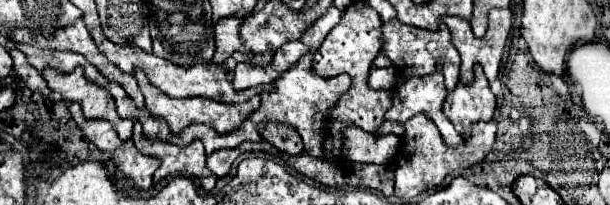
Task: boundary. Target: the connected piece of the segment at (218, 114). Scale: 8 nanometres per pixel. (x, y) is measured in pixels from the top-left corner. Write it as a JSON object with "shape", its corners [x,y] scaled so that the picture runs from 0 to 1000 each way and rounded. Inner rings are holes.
{"shape":[[[233,346],[223,356],[223,395],[226,395],[230,444],[233,444],[236,483],[239,483],[239,532],[246,541],[246,561],[249,561],[249,571],[259,571],[259,580],[269,580],[269,590],[275,600],[275,620],[279,620],[282,649],[295,649],[295,639],[298,639],[302,620],[308,620],[308,610],[331,600],[331,610],[351,620],[357,649],[367,659],[367,649],[377,649],[377,639],[384,639],[384,629],[397,620],[397,600],[426,522],[426,473],[423,473],[423,463],[413,473],[413,483],[407,483],[407,493],[397,502],[397,512],[367,512],[367,502],[354,502],[354,493],[344,493],[344,483],[321,483],[321,473],[315,473],[315,483],[279,483],[279,473],[272,473],[269,454],[262,454],[262,444],[239,385],[239,366],[236,366]]]}

